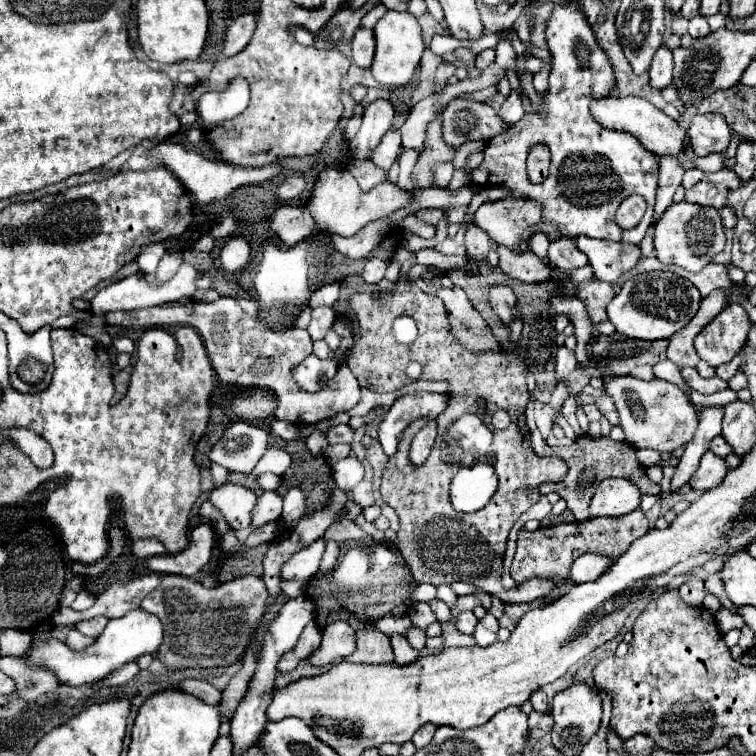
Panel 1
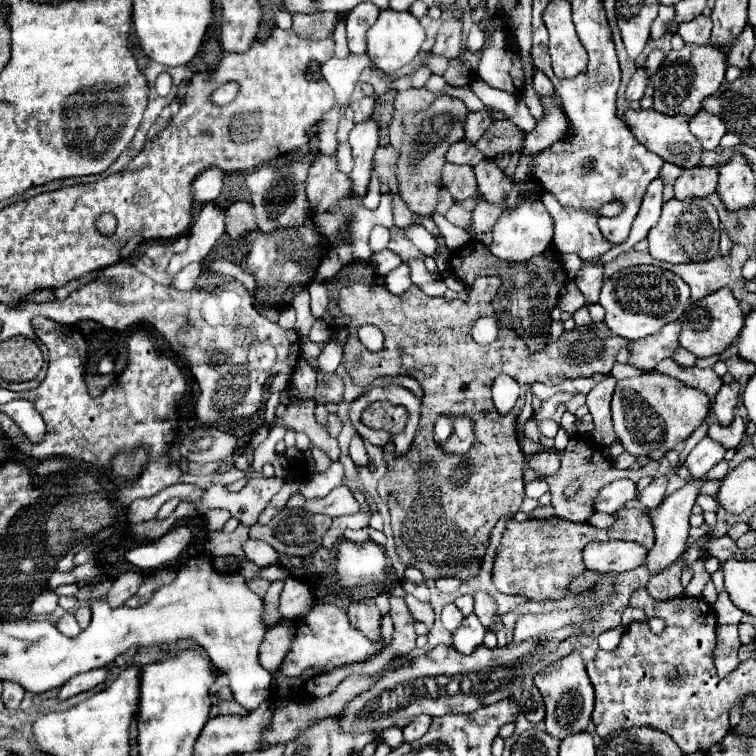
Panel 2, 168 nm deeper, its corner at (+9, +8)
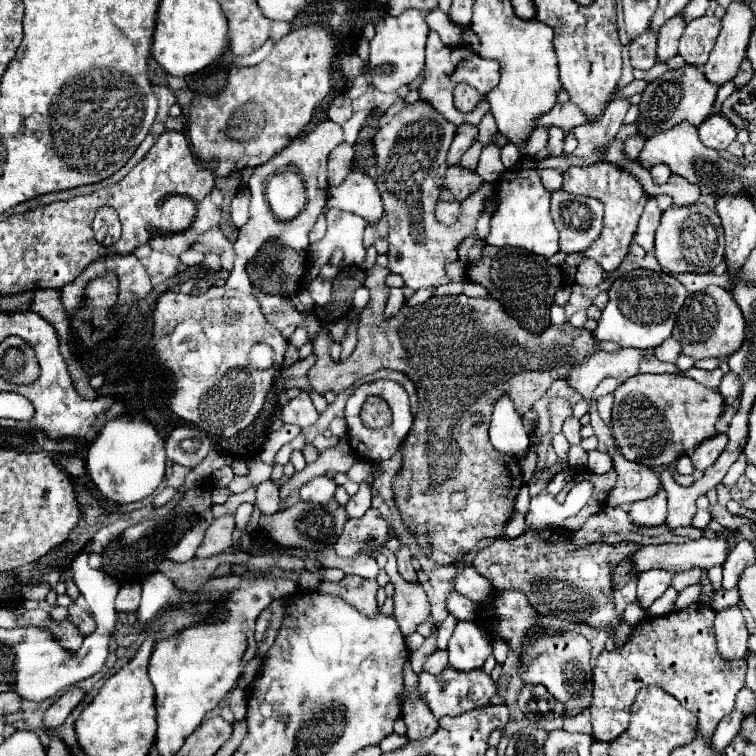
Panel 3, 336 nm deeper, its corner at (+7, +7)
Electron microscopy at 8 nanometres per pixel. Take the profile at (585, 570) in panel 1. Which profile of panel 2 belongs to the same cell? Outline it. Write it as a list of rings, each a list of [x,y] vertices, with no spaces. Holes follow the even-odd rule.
[[[608,540],[608,542],[590,542],[582,554],[588,570],[620,574],[642,566],[648,550],[636,542]]]

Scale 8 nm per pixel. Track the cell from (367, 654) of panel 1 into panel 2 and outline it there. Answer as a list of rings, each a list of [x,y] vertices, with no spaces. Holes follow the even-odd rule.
[[[352,602],[348,606],[348,618],[364,636],[370,636],[370,640],[376,640],[380,636],[380,610],[378,606],[370,602]]]

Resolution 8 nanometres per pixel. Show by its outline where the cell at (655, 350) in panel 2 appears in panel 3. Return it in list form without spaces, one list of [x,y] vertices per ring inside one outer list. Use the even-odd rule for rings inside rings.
[[[628,347],[628,349],[618,349],[614,353],[594,351],[582,365],[572,367],[566,381],[578,393],[588,397],[604,377],[626,381],[628,377],[638,375],[640,373],[638,367],[644,357],[654,357],[654,349],[646,351],[646,349]]]

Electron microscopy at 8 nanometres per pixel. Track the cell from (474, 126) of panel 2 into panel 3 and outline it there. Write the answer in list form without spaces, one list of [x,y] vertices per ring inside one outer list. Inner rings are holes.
[[[460,125],[458,133],[452,141],[452,147],[448,151],[448,163],[450,165],[458,165],[460,157],[464,151],[468,151],[468,147],[478,139],[478,127],[476,125]]]

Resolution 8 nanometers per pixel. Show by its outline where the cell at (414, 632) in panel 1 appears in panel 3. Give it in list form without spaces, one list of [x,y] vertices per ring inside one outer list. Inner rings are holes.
[[[408,653],[408,661],[404,663],[404,693],[406,693],[406,703],[404,703],[402,719],[404,719],[406,727],[408,727],[406,737],[410,741],[430,737],[438,729],[436,717],[432,715],[432,711],[424,705],[424,701],[416,693],[416,683],[418,683],[418,675],[414,673],[414,669],[410,665],[410,653]]]

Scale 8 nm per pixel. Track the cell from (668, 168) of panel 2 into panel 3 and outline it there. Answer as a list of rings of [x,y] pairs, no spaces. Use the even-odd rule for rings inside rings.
[[[656,165],[656,167],[650,169],[650,173],[652,173],[654,183],[658,183],[658,185],[662,185],[664,181],[668,181],[668,177],[672,175],[672,171],[668,169],[668,165]]]

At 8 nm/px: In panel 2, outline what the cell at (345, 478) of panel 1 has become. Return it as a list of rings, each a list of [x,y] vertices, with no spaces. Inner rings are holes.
[[[332,462],[332,466],[324,472],[314,472],[310,474],[310,478],[302,484],[300,494],[306,500],[312,498],[324,498],[328,496],[336,486],[340,486],[344,480],[344,468],[340,462]]]

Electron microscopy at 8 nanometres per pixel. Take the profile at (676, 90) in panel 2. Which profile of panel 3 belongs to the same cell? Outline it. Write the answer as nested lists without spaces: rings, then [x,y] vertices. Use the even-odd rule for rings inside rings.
[[[682,65],[680,69],[668,69],[662,77],[646,87],[640,101],[640,117],[638,117],[638,131],[646,137],[652,137],[660,131],[666,131],[682,121],[690,121],[692,125],[700,125],[714,107],[718,93],[718,85],[712,85],[704,73],[696,65]]]

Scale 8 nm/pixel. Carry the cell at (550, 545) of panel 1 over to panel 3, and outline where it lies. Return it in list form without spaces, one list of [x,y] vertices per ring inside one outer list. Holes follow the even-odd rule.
[[[526,531],[514,539],[498,537],[490,547],[474,557],[474,567],[494,585],[494,589],[520,589],[526,597],[532,597],[532,607],[540,615],[552,615],[574,623],[588,623],[592,627],[618,623],[614,637],[616,647],[622,647],[628,641],[632,629],[624,625],[622,619],[614,613],[610,573],[622,559],[638,551],[640,545],[632,541],[620,541],[614,545],[592,543],[578,547],[568,539],[560,539],[556,543],[541,539],[542,535],[538,531]],[[534,589],[538,589],[536,595],[532,595]]]

